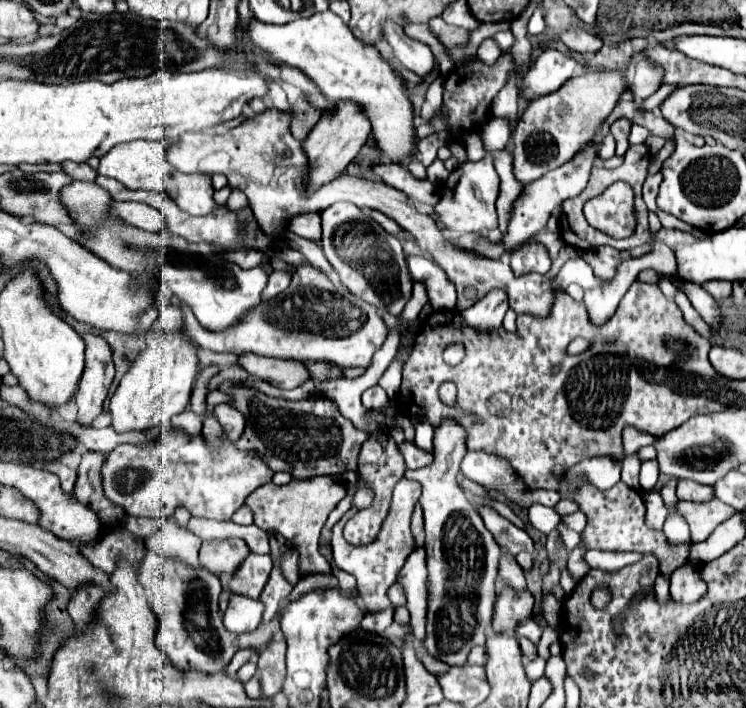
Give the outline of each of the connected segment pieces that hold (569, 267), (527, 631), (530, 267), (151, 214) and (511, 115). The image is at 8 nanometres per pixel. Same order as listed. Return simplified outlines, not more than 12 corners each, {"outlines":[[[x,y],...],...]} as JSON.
{"outlines":[[[567,261],[551,283],[565,291],[572,284],[584,290],[598,287],[585,261]],[[529,618],[517,626],[517,638],[527,636],[531,642],[541,638],[541,628]],[[529,244],[511,254],[517,276],[547,274],[551,260],[541,244]],[[113,202],[125,224],[163,232],[163,216],[139,202]],[[515,76],[493,98],[497,118],[516,122],[519,92]]]}

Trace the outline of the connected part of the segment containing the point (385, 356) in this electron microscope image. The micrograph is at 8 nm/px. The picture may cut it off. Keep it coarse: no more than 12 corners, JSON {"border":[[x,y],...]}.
{"border":[[391,328],[373,364],[357,378],[319,382],[317,394],[371,436],[385,432],[361,404],[397,354],[401,332]]}

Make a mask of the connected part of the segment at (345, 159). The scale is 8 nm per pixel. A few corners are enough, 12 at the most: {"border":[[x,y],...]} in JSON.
{"border":[[335,102],[303,142],[309,186],[331,182],[359,154],[371,122]]}

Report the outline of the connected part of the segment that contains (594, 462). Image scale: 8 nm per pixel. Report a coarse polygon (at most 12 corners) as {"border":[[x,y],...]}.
{"border":[[587,458],[567,470],[571,488],[583,480],[607,490],[621,480],[621,460]]}

